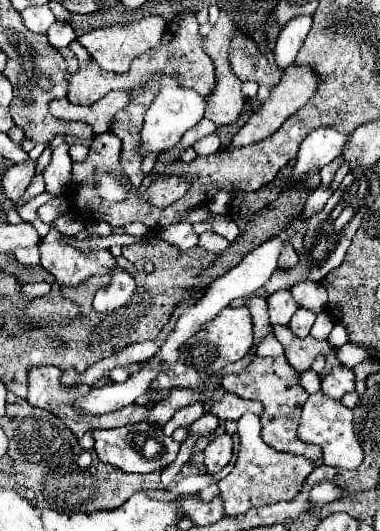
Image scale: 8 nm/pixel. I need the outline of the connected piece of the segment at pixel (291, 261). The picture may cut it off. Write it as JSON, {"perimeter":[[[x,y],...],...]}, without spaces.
{"perimeter":[[[285,245],[285,249],[281,251],[281,257],[279,257],[279,269],[289,269],[289,267],[295,267],[299,261],[297,257],[297,251],[293,249],[293,245]]]}

